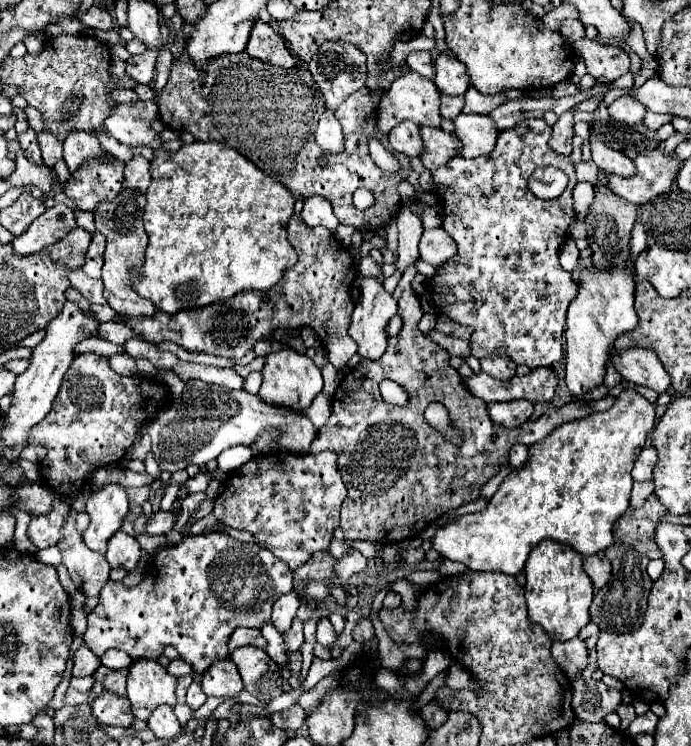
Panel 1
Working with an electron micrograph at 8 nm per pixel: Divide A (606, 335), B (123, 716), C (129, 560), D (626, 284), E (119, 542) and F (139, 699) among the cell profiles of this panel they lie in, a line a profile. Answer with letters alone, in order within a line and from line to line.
A D
B
C E
F

